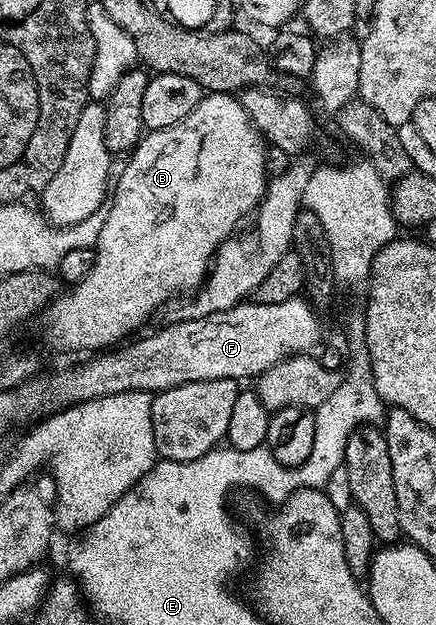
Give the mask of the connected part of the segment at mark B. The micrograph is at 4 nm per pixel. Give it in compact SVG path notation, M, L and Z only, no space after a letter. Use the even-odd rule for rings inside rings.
M207 93L200 100L200 104L196 104L196 108L192 108L192 112L188 112L188 116L184 116L184 120L180 120L180 124L172 124L168 128L143 133L138 145L125 159L127 162L126 167L122 170L122 175L119 178L117 175L116 181L113 183L112 201L109 203L110 211L108 211L108 206L105 211L106 218L101 219L102 228L98 233L98 241L93 247L92 272L88 272L88 276L84 276L84 280L63 289L54 301L41 311L42 334L46 337L47 344L54 350L90 350L86 352L102 352L107 348L117 347L123 340L131 337L129 334L133 330L140 329L149 320L150 314L156 313L158 309L159 313L171 300L198 290L206 279L207 271L214 261L218 246L239 229L237 226L241 224L242 218L248 217L247 219L249 219L255 213L262 200L262 194L266 190L268 181L266 177L266 147L267 143L264 141L262 133L250 122L248 112L244 112L241 101L233 93Z

